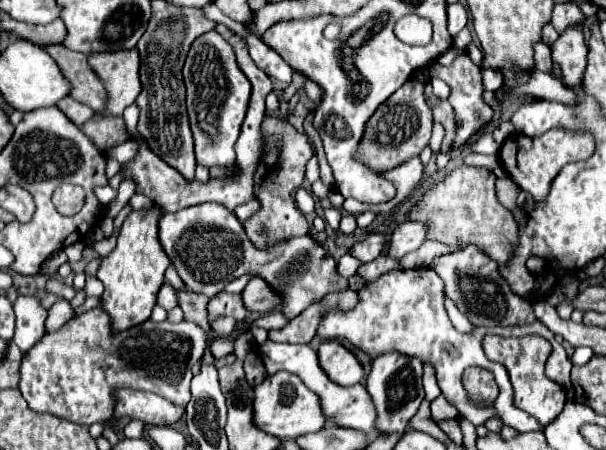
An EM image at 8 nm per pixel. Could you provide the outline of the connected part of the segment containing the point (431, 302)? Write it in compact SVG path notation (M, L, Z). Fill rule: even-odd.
M429 267L409 269L409 271L391 271L381 275L377 281L371 281L371 287L367 291L359 291L359 307L355 311L331 311L327 319L323 319L323 327L319 327L321 339L341 339L347 337L349 345L359 347L367 351L371 357L383 353L383 351L403 351L405 355L419 355L419 359L427 359L437 369L437 381L441 391L445 393L447 401L457 407L461 415L471 419L475 425L483 425L485 419L499 415L505 425L515 427L519 433L531 431L543 431L543 425L525 411L519 411L513 405L513 388L506 368L497 362L490 361L485 357L481 349L481 339L487 333L501 335L501 337L525 337L525 335L545 335L545 339L552 345L552 352L545 363L545 375L559 385L563 385L567 391L571 391L569 371L571 361L563 349L555 341L555 335L549 331L541 321L525 323L525 325L507 325L507 327L475 327L475 333L461 335L449 321L447 311L443 307L443 283ZM477 333L477 339L475 339ZM479 365L494 375L499 387L499 394L493 407L481 407L471 403L467 391L461 383L461 375L467 367Z

